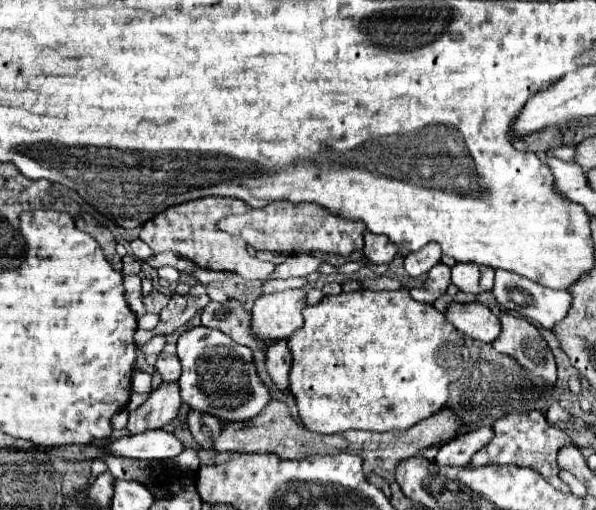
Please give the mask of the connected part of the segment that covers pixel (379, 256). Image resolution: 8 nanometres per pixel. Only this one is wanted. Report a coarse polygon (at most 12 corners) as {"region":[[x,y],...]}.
{"region":[[367,231],[363,255],[375,265],[391,263],[397,247]]}

